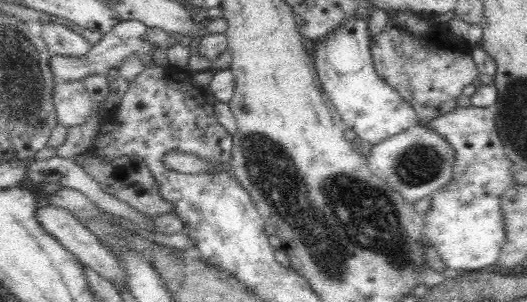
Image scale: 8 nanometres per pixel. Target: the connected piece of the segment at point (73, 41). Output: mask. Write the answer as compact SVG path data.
M49 22L41 25L41 37L52 54L64 57L85 56L92 45L77 32L62 24Z

